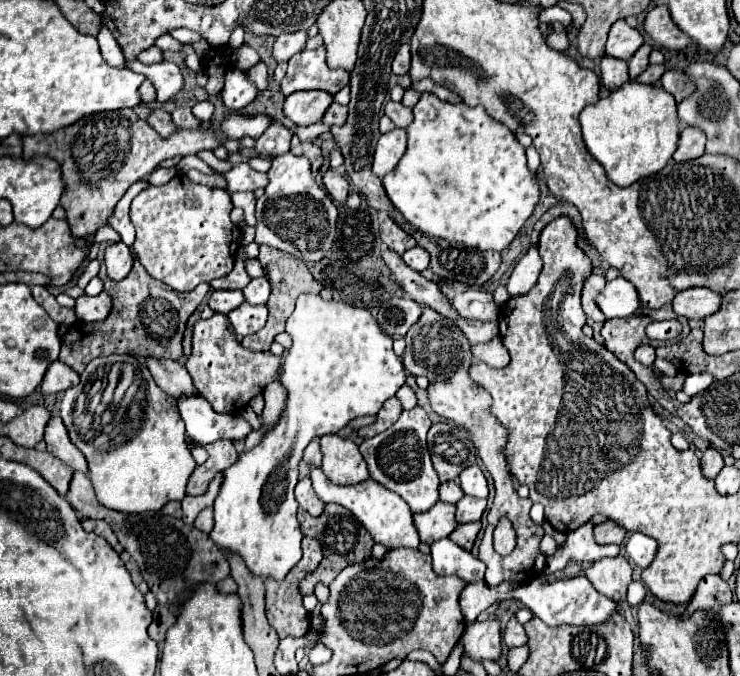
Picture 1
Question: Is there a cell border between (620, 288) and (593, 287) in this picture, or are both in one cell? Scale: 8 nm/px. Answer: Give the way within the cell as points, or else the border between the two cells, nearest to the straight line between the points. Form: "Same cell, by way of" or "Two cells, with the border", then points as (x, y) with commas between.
Two cells, with the border (607, 282), (604, 291), (601, 294), (598, 294), (597, 297), (598, 306), (600, 307), (600, 310), (602, 310), (603, 315), (606, 316), (607, 319)

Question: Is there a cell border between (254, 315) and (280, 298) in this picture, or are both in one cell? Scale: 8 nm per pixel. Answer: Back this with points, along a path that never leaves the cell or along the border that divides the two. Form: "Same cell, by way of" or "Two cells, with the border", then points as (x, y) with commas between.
Two cells, with the border (240, 340), (243, 337), (248, 336), (248, 334), (258, 332), (258, 330), (261, 330), (266, 325), (269, 314), (269, 310), (267, 309), (266, 305)

